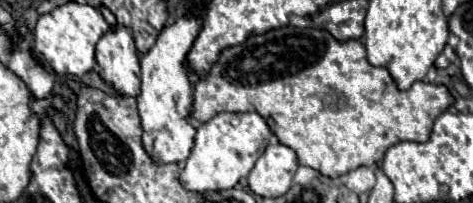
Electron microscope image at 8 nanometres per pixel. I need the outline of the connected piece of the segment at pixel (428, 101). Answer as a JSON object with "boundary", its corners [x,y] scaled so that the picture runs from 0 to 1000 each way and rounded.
{"boundary":[[[603,128],[603,138],[586,138],[586,148],[573,148],[564,167],[552,167],[552,177],[531,177],[526,197],[518,197],[514,217],[505,227],[493,227],[493,236],[480,236],[467,256],[459,315],[446,335],[446,355],[438,374],[429,374],[416,424],[412,424],[412,502],[408,502],[408,581],[421,591],[421,601],[438,601],[442,581],[450,581],[455,562],[463,552],[548,552],[556,581],[564,581],[569,601],[569,631],[581,650],[581,670],[590,680],[594,709],[611,719],[624,739],[628,759],[628,788],[636,818],[653,818],[653,828],[666,828],[670,847],[679,847],[683,867],[696,867],[696,877],[708,877],[708,867],[721,867],[721,857],[734,857],[759,818],[784,818],[784,808],[797,808],[810,788],[810,759],[839,700],[903,700],[907,690],[907,660],[911,660],[911,631],[915,631],[915,601],[920,581],[941,552],[958,502],[962,483],[953,473],[953,453],[945,443],[945,424],[937,414],[911,414],[911,404],[877,404],[865,443],[848,453],[827,365],[810,335],[793,335],[776,305],[776,256],[772,256],[772,227],[763,197],[734,197],[734,207],[717,207],[708,187],[700,187],[700,167],[691,167],[691,148],[674,148],[674,138],[624,138],[624,128]]]}

